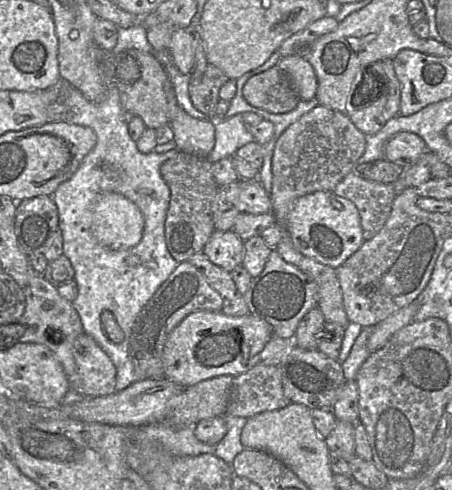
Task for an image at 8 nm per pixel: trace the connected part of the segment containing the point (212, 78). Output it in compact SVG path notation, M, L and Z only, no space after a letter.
M207 65L201 77L190 77L189 95L193 106L208 116L214 116L219 91L229 78L216 66Z

